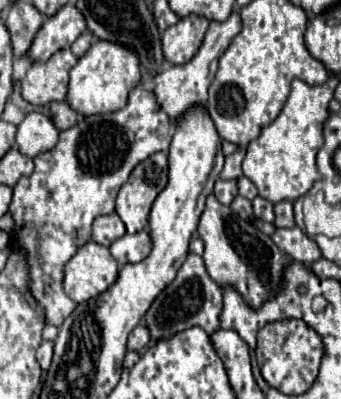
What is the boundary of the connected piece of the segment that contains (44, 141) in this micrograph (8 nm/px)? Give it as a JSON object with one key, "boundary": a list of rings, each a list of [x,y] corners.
{"boundary":[[[26,113],[16,133],[16,147],[22,155],[36,157],[42,151],[50,151],[56,145],[58,131],[48,115]]]}

